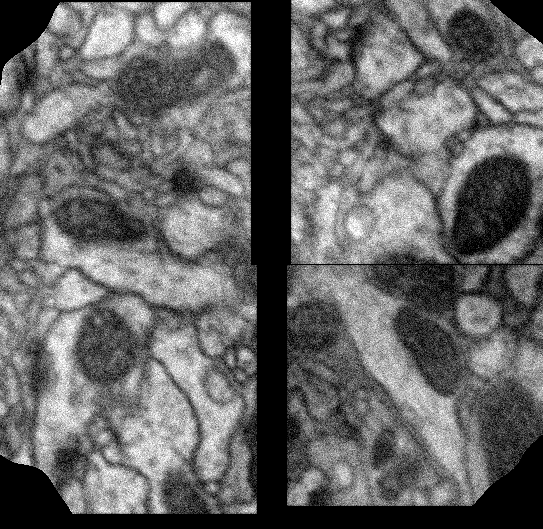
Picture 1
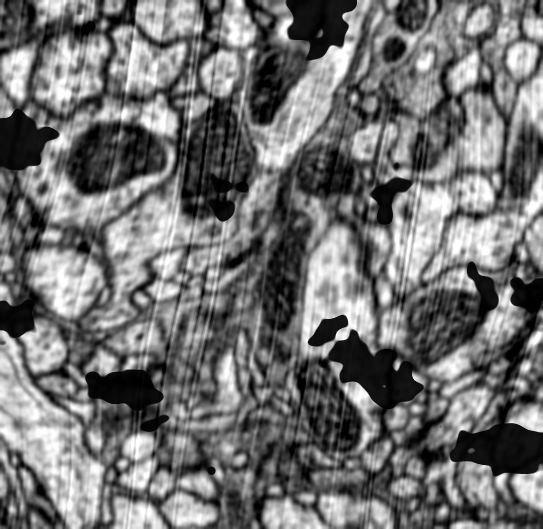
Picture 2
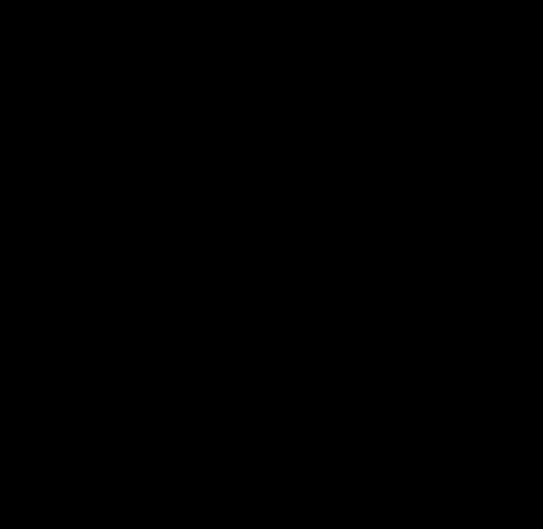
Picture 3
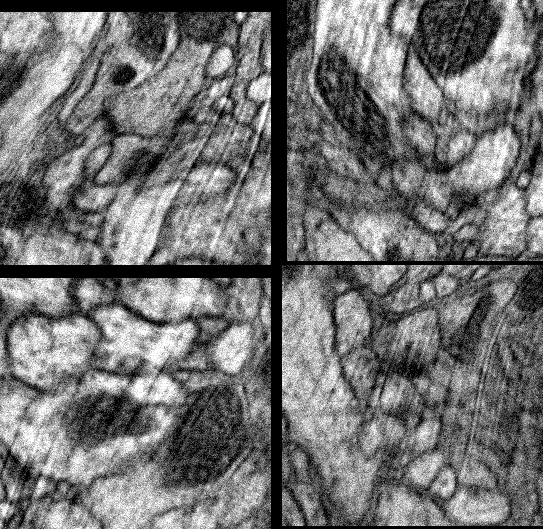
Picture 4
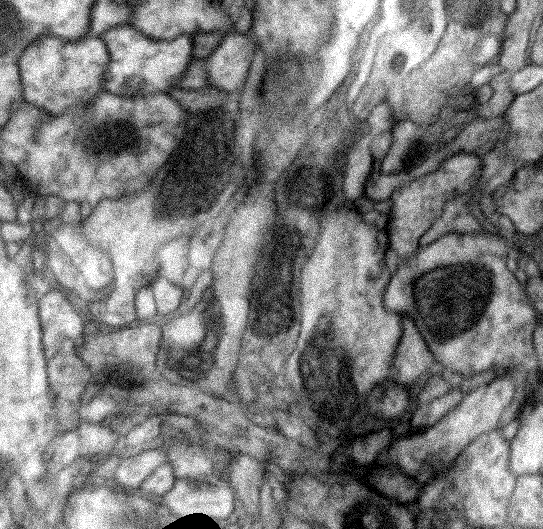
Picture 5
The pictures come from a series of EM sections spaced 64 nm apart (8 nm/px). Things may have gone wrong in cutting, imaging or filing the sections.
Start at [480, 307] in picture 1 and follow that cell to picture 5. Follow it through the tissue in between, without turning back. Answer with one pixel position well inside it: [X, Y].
[230, 63]

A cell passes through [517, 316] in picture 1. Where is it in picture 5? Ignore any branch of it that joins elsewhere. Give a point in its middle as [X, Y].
[205, 45]

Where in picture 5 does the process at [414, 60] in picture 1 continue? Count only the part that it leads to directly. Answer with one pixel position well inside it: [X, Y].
[59, 321]

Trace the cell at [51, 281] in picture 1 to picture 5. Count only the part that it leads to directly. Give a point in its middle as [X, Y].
[387, 401]

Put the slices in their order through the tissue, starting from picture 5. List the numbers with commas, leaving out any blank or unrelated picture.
5, 4, 2, 1

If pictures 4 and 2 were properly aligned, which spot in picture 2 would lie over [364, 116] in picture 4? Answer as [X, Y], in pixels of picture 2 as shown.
[337, 411]

